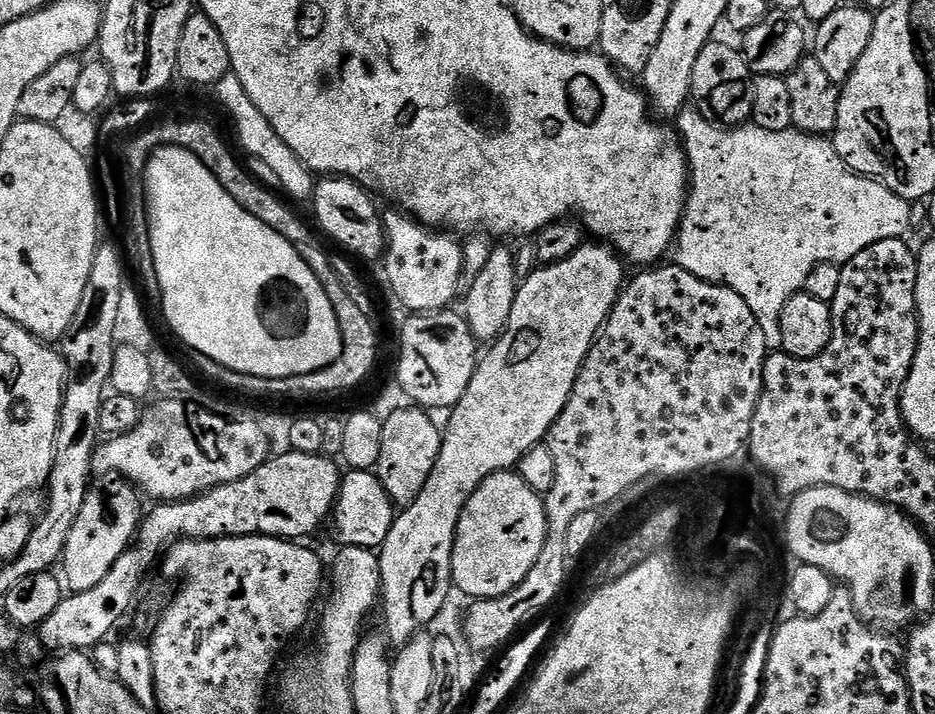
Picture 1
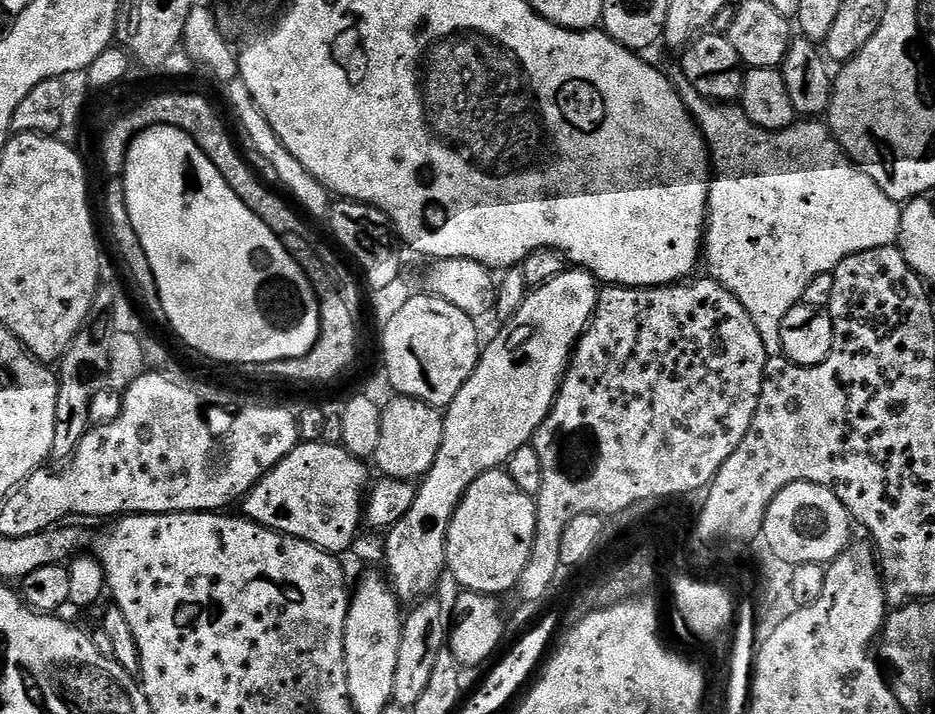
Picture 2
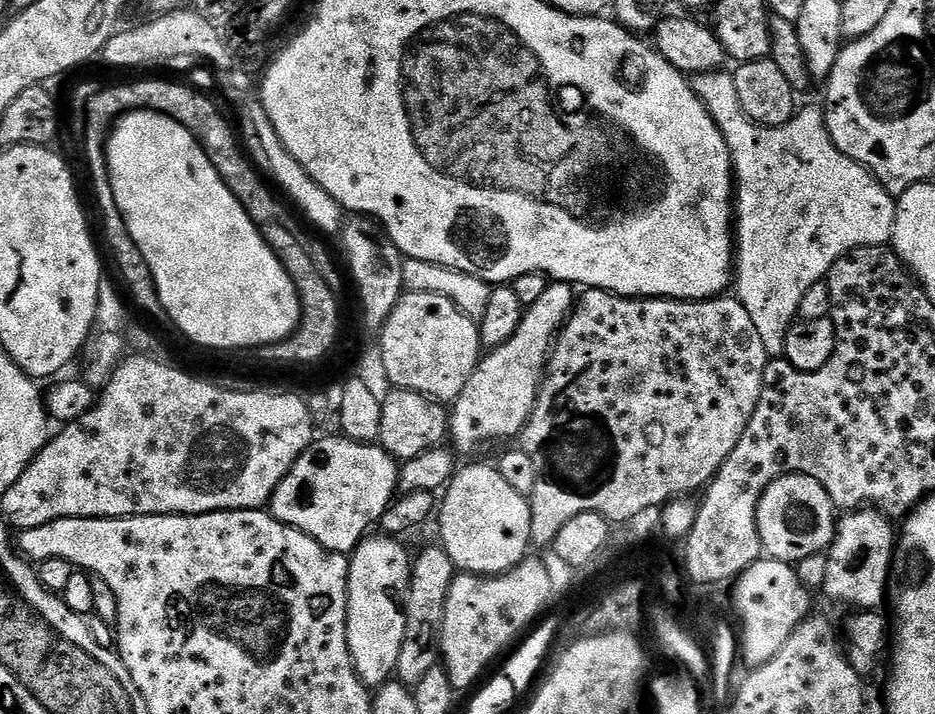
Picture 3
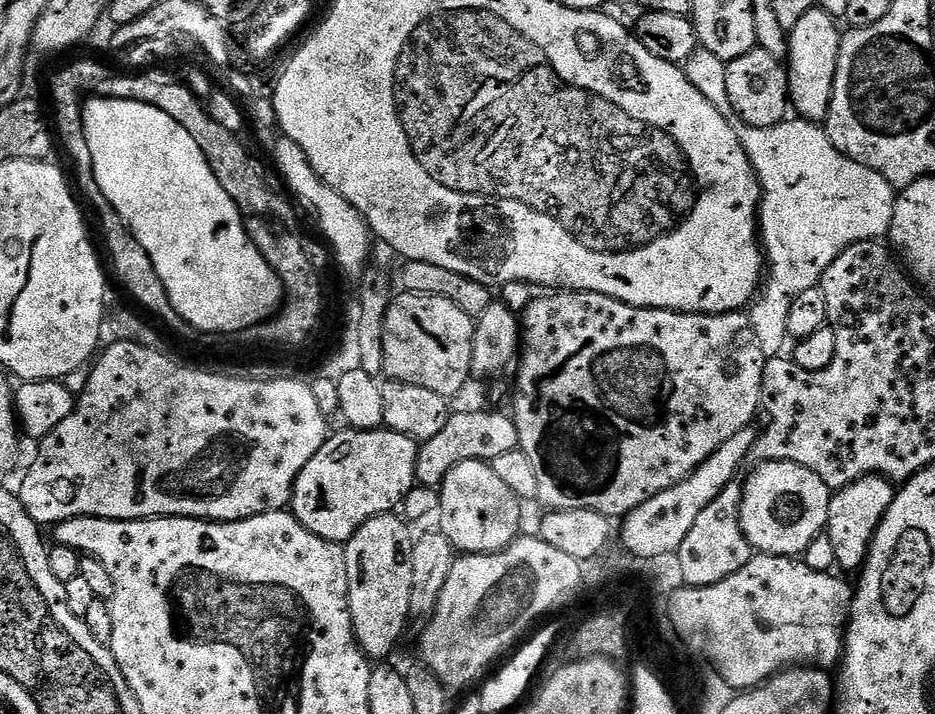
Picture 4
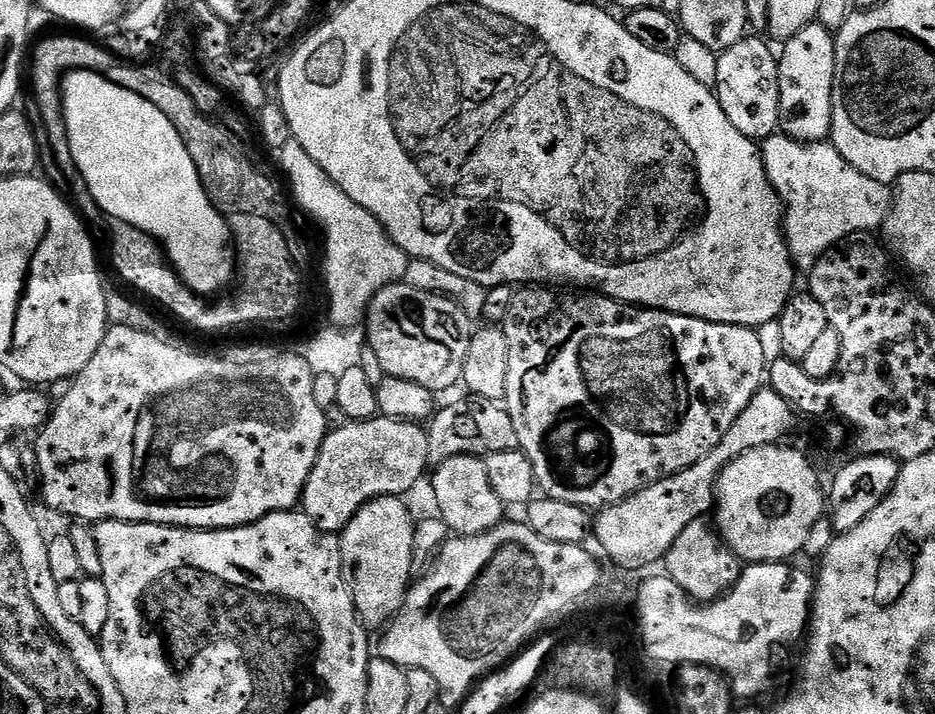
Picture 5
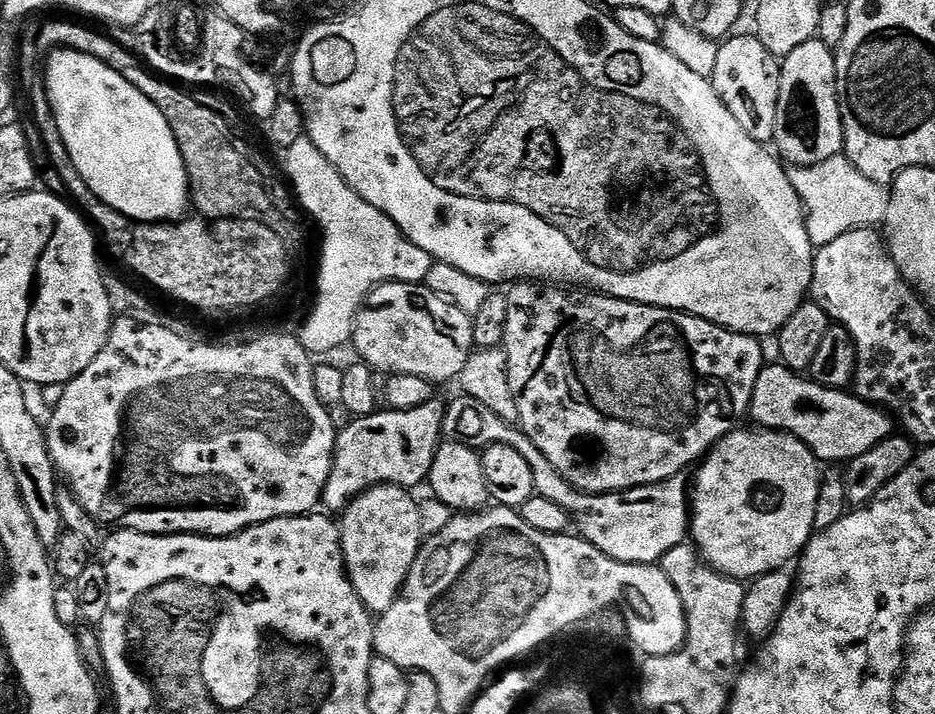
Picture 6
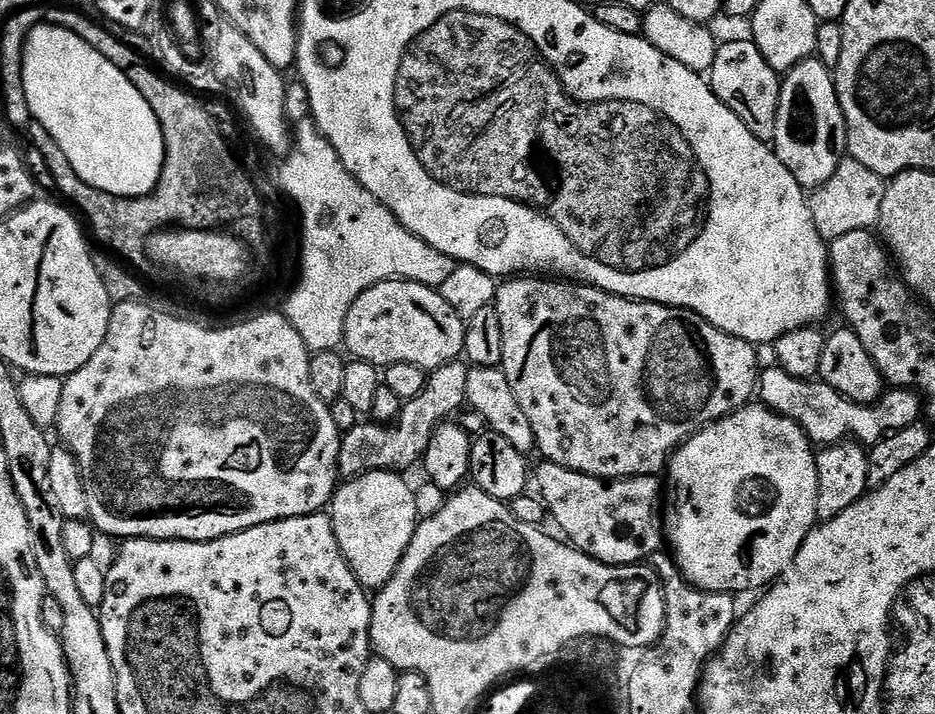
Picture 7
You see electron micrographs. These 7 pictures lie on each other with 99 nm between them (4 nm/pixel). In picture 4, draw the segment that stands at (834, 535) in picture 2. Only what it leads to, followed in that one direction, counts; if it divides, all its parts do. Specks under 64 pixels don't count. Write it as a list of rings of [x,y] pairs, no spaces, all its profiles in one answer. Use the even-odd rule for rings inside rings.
[[[764,462],[760,472],[752,476],[749,484],[743,485],[744,503],[742,523],[746,538],[760,554],[802,554],[816,536],[825,531],[830,514],[833,489],[808,472],[806,466]]]

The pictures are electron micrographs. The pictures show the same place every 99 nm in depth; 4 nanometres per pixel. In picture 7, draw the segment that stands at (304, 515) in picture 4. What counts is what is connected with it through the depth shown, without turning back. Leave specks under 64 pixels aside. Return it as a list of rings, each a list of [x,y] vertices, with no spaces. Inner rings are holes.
[[[453,362],[435,369],[428,376],[422,394],[418,394],[418,398],[413,400],[403,401],[394,426],[388,427],[383,423],[375,422],[367,422],[368,424],[357,422],[349,432],[343,433],[340,442],[339,475],[351,478],[361,476],[364,472],[403,473],[405,469],[417,467],[423,461],[424,451],[436,427],[455,417],[465,407],[469,369],[469,365],[464,362]]]

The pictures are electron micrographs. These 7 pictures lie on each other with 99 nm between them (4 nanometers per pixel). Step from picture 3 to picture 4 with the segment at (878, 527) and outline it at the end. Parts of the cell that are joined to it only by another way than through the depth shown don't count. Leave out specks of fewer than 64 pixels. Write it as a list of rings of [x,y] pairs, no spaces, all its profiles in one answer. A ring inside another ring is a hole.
[[[867,476],[850,486],[839,489],[830,502],[830,514],[826,521],[826,534],[834,542],[834,554],[837,565],[853,574],[859,573],[868,559],[872,548],[872,539],[876,536],[878,526],[884,521],[884,515],[894,502],[897,489],[893,481],[883,476]]]

